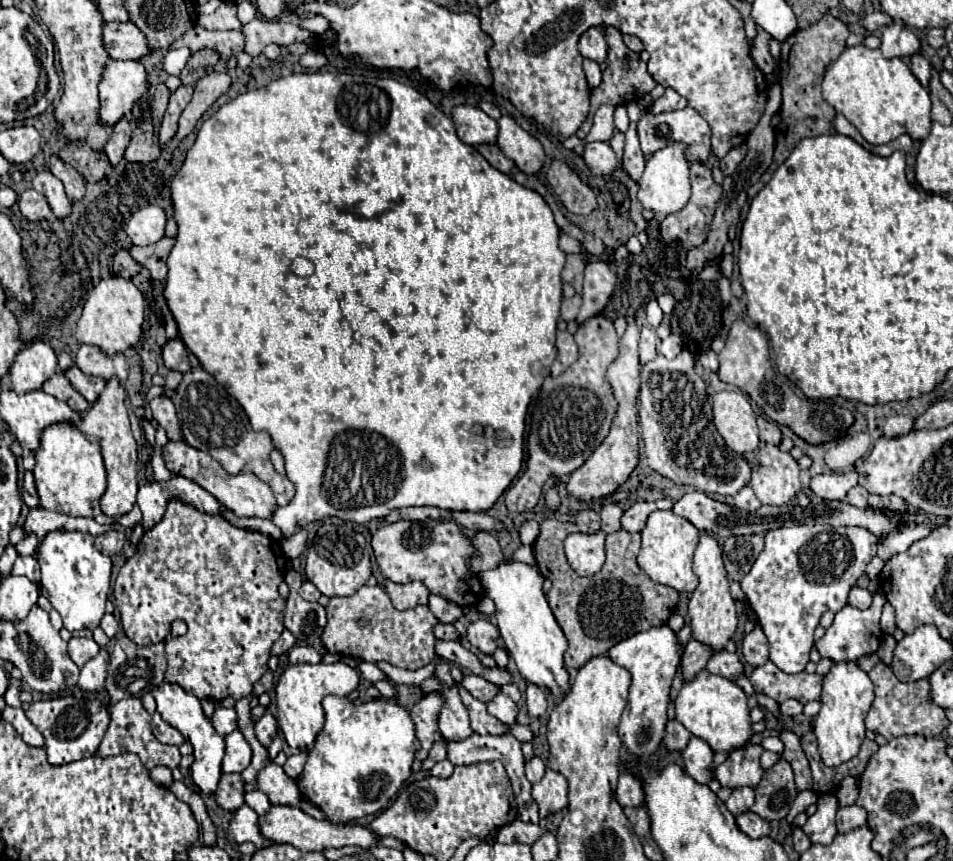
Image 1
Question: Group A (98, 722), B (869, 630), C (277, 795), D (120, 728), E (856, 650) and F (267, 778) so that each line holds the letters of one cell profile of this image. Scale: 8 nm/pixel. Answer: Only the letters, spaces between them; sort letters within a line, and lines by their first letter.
A
B E
C F
D

